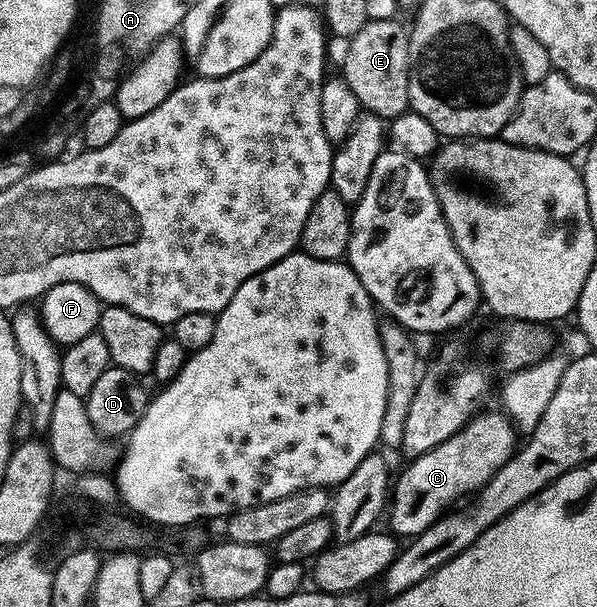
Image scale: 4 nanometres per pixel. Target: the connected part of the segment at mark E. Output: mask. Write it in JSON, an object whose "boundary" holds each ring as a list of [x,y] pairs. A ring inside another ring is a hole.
{"boundary":[[[369,20],[357,36],[347,41],[342,79],[354,90],[361,109],[390,122],[409,111],[408,103],[408,33],[409,29],[395,20]]]}

